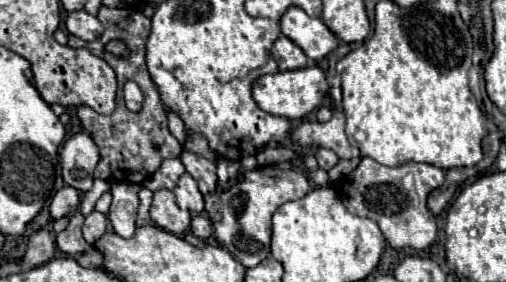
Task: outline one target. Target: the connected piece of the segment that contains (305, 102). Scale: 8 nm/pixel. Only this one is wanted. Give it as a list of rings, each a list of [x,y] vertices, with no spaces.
[[[306,66],[300,70],[288,70],[288,72],[260,76],[252,88],[252,96],[264,112],[296,120],[296,118],[310,114],[316,106],[320,106],[328,90],[330,90],[330,86],[326,80],[326,72],[320,66]]]

